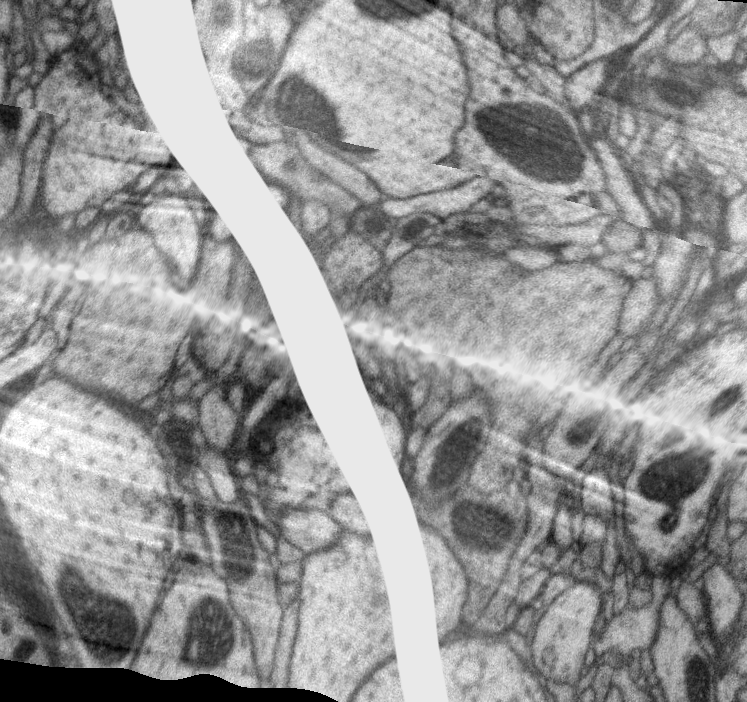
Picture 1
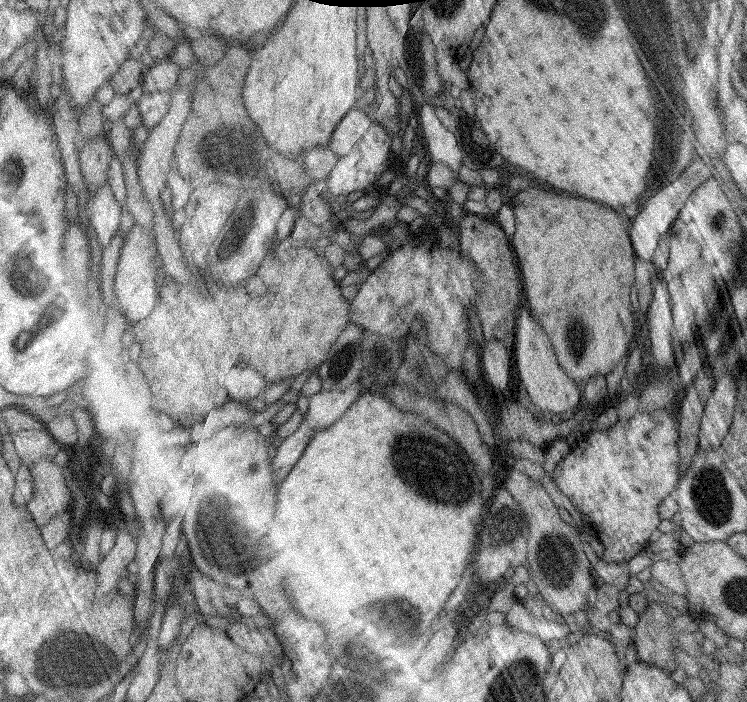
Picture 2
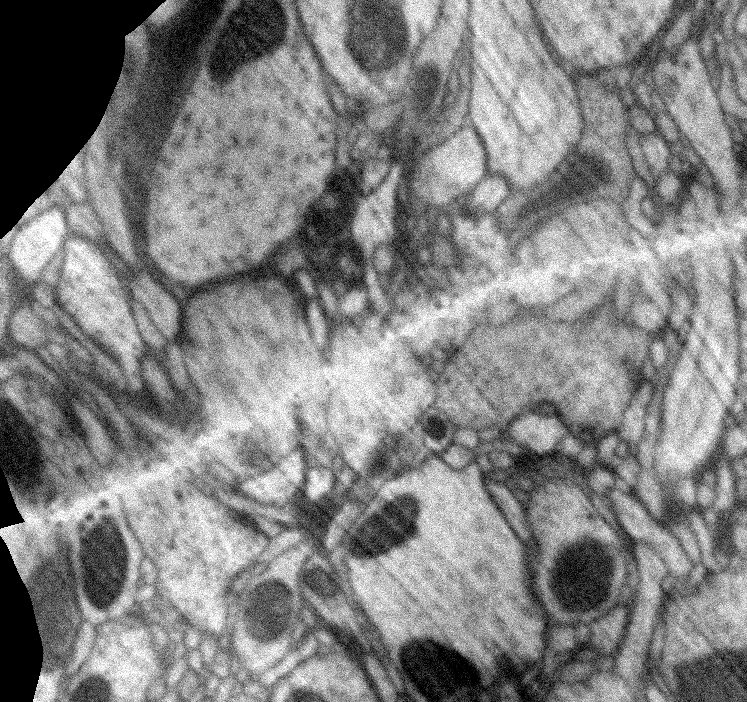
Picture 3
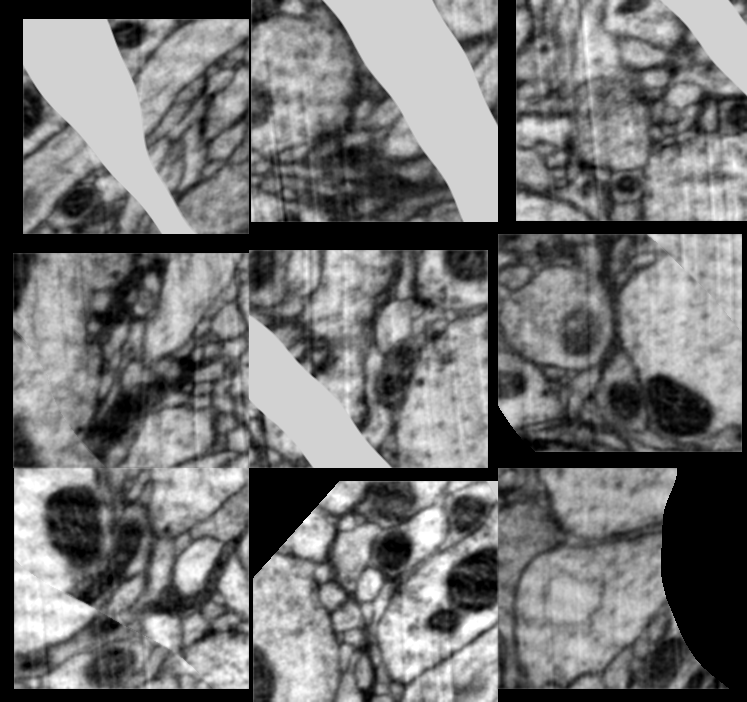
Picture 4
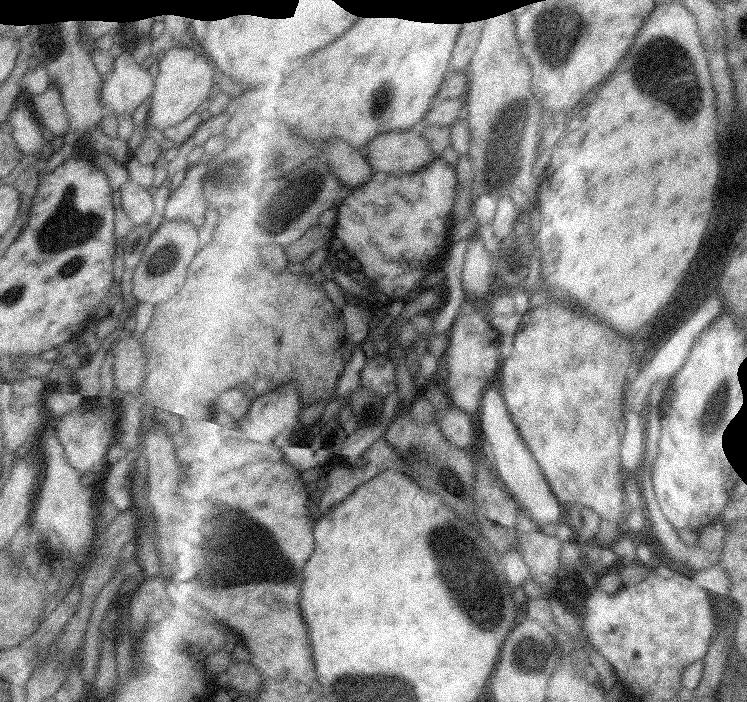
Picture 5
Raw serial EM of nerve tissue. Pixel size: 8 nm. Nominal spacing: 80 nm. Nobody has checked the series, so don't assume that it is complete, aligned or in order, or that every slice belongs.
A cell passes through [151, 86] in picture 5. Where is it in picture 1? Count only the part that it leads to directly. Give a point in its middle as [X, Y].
[624, 632]

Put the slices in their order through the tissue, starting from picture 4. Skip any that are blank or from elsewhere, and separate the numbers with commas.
4, 3, 2, 1, 5

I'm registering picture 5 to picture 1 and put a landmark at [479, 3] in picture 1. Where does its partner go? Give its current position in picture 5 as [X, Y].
[272, 686]

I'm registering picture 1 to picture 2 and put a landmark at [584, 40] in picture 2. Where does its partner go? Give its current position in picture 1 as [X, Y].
[73, 565]

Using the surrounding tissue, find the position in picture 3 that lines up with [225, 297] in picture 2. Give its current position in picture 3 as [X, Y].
[540, 313]

